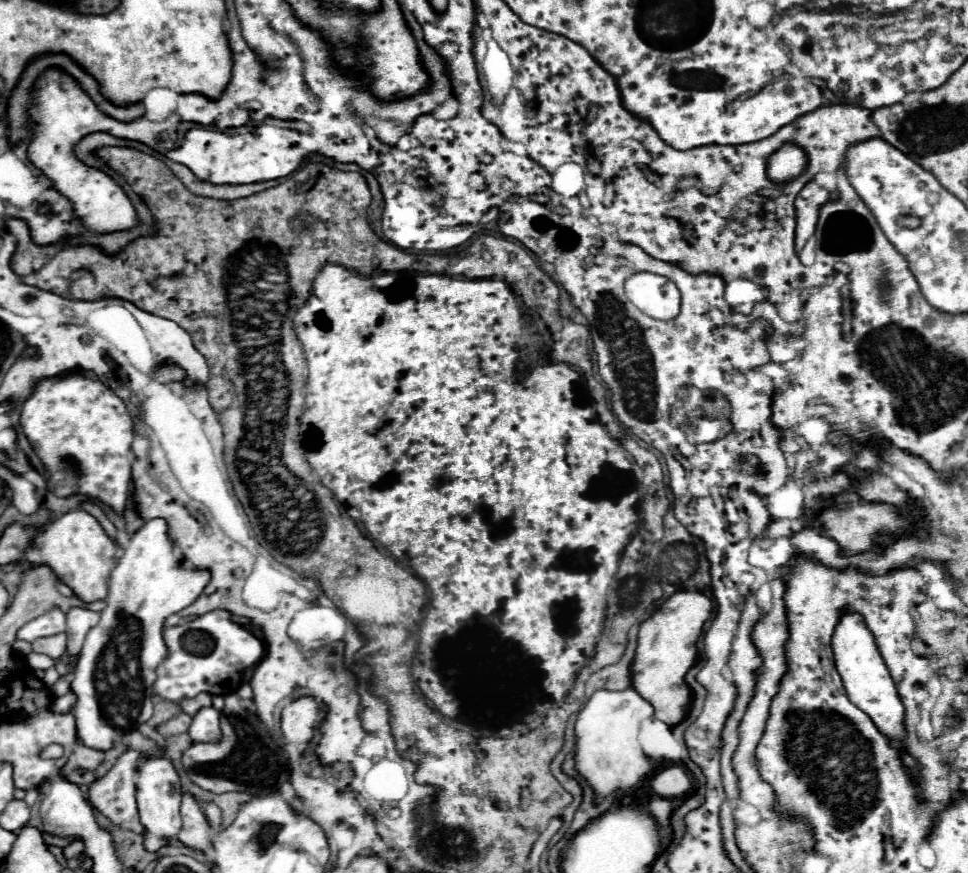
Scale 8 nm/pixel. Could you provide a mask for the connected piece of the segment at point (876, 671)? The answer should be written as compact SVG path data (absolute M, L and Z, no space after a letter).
M843 614L839 626L835 628L835 634L833 634L833 652L835 652L837 670L843 678L849 700L855 706L859 706L865 714L869 714L869 718L875 722L875 726L891 738L891 744L895 748L903 748L905 710L903 710L903 704L899 702L895 684L891 682L891 674L875 646L875 638L867 630L867 626L865 626L863 618L859 618L859 614Z

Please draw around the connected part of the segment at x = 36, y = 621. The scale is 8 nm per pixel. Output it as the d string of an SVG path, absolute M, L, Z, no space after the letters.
M53 606L51 610L43 612L41 616L33 618L25 626L21 626L19 632L17 632L17 638L33 642L37 638L55 636L55 634L61 634L61 632L65 632L65 612L57 606Z

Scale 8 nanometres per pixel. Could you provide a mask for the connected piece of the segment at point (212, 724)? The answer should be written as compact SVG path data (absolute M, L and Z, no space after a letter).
M203 708L193 716L193 724L189 728L189 736L193 742L219 742L221 740L221 726L219 726L221 712L211 708Z

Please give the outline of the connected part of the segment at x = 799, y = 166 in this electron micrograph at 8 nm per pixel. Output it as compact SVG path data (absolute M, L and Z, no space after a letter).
M783 144L767 158L767 178L775 184L787 184L801 176L809 164L807 152L797 144Z

